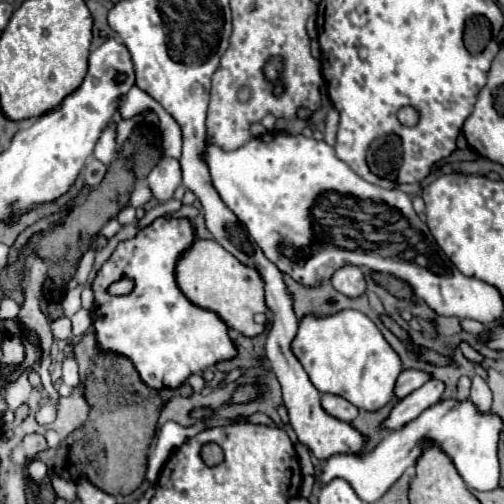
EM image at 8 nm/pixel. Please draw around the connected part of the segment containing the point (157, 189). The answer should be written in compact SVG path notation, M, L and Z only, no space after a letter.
M164 155L156 167L150 171L150 175L146 177L148 187L154 193L154 199L158 201L168 201L172 199L174 191L178 185L182 185L182 167L180 161L174 157Z

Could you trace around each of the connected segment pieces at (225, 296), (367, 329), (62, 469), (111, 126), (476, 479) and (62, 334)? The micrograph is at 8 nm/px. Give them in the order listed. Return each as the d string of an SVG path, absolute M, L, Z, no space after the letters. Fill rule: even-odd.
M196 239L176 263L178 289L198 307L214 311L228 329L240 331L244 337L262 333L264 323L256 323L254 317L264 313L264 287L256 269L242 265L214 239Z
M344 309L324 317L314 313L304 315L298 321L298 333L292 339L290 349L320 393L344 397L366 411L376 411L394 399L392 389L402 371L400 357L386 343L380 329L360 311Z
M88 331L84 335L84 339L74 347L74 353L76 353L76 359L78 359L78 365L80 365L84 397L90 403L92 411L88 415L88 421L64 439L64 443L60 445L62 455L58 455L58 459L44 459L44 461L50 467L50 475L66 477L66 479L72 479L72 481L78 481L80 477L84 477L108 495L114 495L114 497L116 495L130 495L144 481L146 453L148 453L148 447L150 447L154 431L156 431L156 421L158 421L160 407L166 401L164 395L162 395L164 391L156 391L156 389L148 387L140 379L140 375L134 369L132 361L128 361L120 355L100 351L94 331Z
M110 121L110 123L104 127L100 139L96 141L94 157L96 157L98 161L102 161L104 165L108 165L108 163L114 159L116 149L118 149L118 141L116 141L116 123Z
M446 399L442 403L436 403L428 411L424 411L424 415L404 425L400 431L390 431L372 451L332 455L330 459L324 461L320 479L322 483L330 483L332 479L342 477L352 485L352 489L362 501L374 503L394 485L394 481L408 467L416 463L424 439L430 439L452 457L452 463L456 465L460 477L470 489L492 491L498 487L498 479L500 479L500 463L496 455L500 429L502 429L500 419L492 413L478 413L470 399L468 401Z
M60 317L60 319L54 319L50 321L50 329L52 329L52 335L56 341L68 341L72 339L72 331L70 331L70 319L68 317Z

